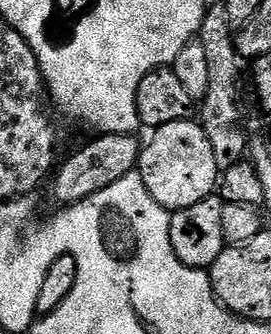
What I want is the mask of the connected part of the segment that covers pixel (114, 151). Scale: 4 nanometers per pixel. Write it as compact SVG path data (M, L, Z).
M129 131L108 132L95 135L91 144L86 144L75 156L63 159L53 173L54 196L59 205L69 206L112 186L112 182L120 182L120 178L131 175L137 169L139 156L143 150L143 141L130 136Z

